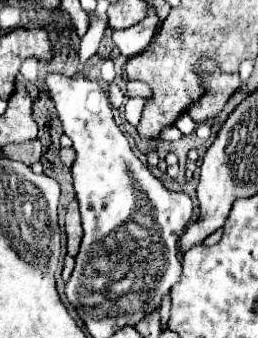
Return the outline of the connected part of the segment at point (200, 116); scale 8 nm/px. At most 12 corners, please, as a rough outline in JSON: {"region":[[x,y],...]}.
{"region":[[207,60],[207,94],[187,108],[197,124],[221,112],[241,86]]}

